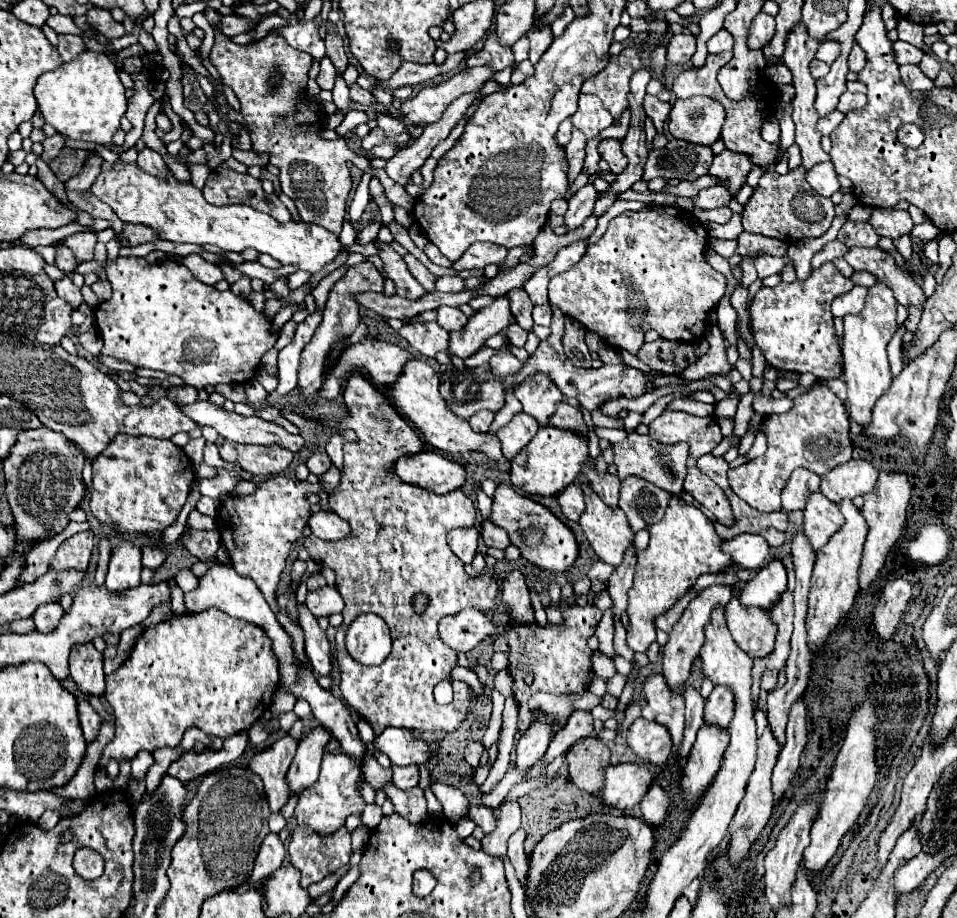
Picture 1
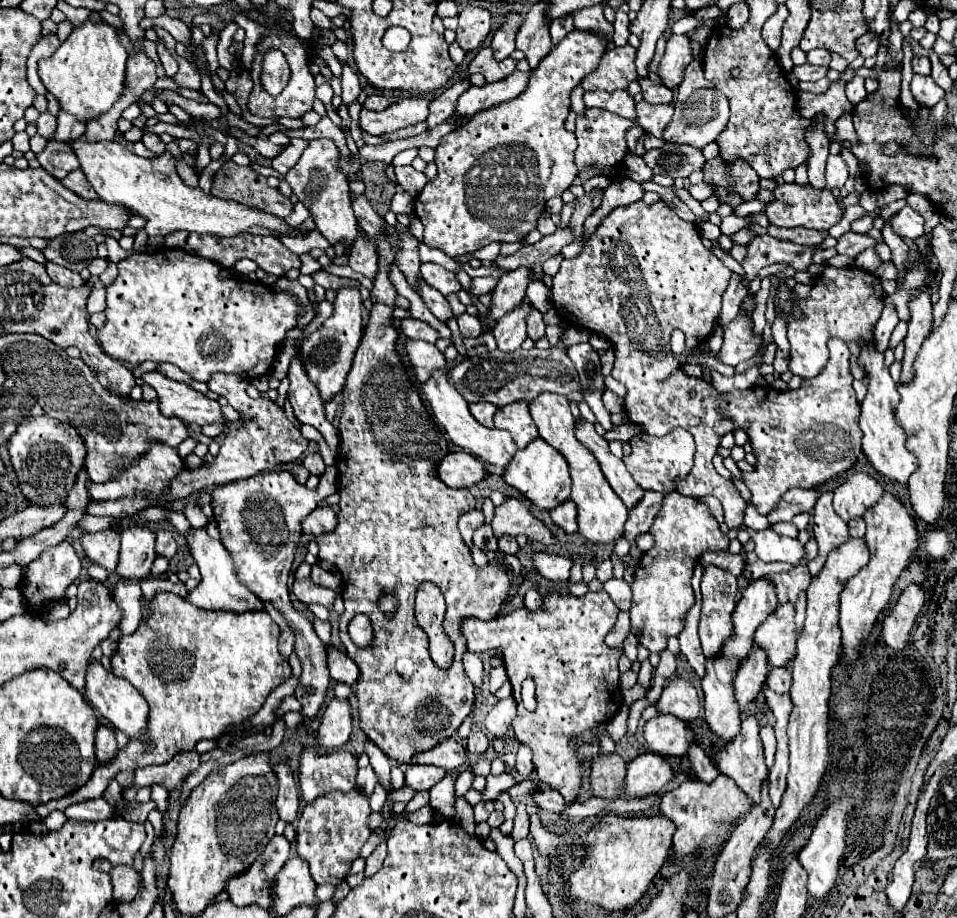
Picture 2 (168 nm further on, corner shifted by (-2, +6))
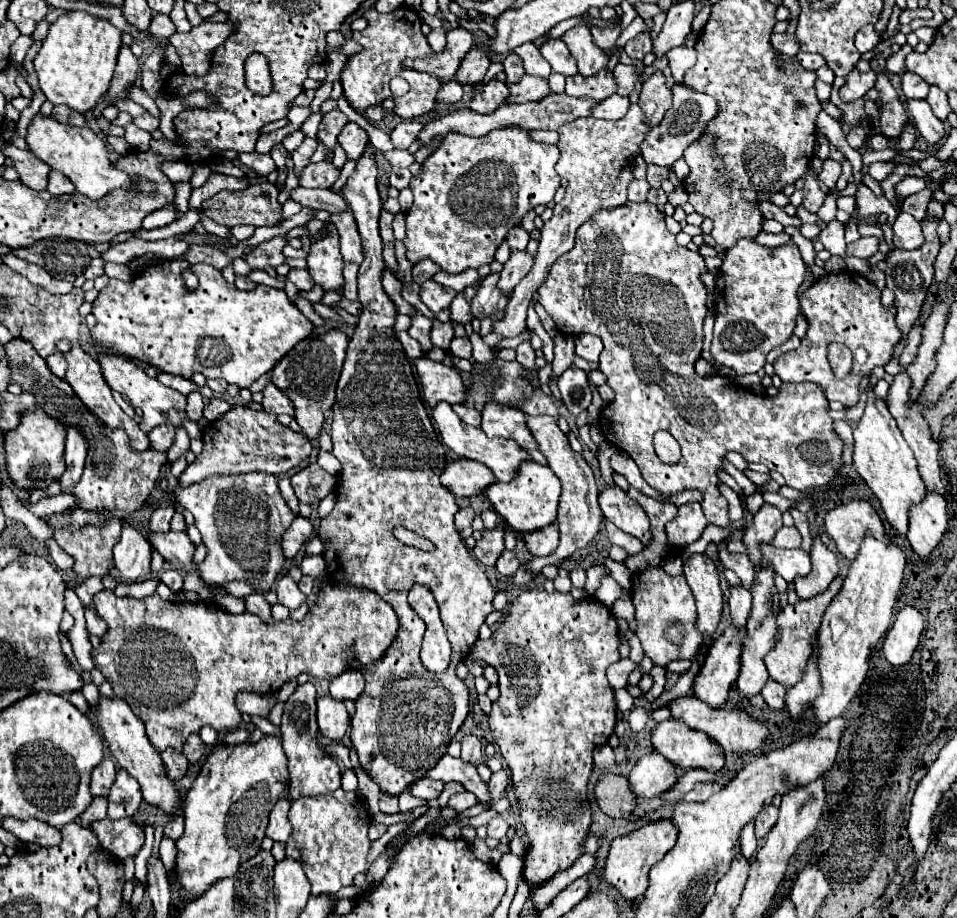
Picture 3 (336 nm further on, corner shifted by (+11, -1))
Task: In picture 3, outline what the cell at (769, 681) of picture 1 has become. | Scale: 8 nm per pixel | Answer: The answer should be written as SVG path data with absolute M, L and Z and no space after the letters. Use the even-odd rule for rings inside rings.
M769 679L761 691L765 703L771 707L771 709L783 709L785 707L785 687L775 683L773 679Z

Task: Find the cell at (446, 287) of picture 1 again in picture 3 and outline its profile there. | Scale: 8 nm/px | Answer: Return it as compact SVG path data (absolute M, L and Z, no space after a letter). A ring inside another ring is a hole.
M491 273L487 279L481 281L479 293L471 301L475 319L485 319L485 317L489 317L493 321L503 319L503 313L507 309L511 295L501 293L501 289L497 289L497 281L499 281L499 273Z

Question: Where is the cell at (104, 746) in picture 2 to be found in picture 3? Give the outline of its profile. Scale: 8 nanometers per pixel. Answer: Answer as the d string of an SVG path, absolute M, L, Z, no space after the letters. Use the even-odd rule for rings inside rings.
M103 759L103 763L97 765L93 769L93 775L91 775L91 793L93 793L93 797L107 797L111 785L115 781L115 775L117 775L115 763L111 759Z

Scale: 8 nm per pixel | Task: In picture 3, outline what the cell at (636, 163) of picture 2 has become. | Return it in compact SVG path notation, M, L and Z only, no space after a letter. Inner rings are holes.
M635 179L635 181L629 185L629 201L633 201L633 203L643 203L643 201L647 201L649 189L651 189L651 185L649 185L647 181Z

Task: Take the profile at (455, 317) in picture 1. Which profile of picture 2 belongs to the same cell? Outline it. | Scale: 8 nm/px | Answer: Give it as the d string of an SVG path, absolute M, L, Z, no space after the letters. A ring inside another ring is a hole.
M464 312L464 314L456 316L456 320L458 320L458 326L460 326L460 330L462 330L462 336L466 336L466 338L476 338L478 334L482 334L480 320L478 320L476 316L470 316L468 312Z

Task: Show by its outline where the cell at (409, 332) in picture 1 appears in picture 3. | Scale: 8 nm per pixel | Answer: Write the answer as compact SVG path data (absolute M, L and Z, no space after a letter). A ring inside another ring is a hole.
M407 331L397 333L397 337L399 337L399 341L403 343L403 349L405 349L405 353L407 353L407 357L409 357L409 359L417 359L417 357L421 357L421 355L423 355L421 345L419 345L413 337L409 337L409 333L407 333Z

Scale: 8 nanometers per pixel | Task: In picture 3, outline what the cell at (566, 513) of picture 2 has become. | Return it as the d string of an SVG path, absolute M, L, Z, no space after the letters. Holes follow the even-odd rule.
M555 523L547 525L545 529L537 529L537 531L525 535L525 547L535 557L553 553L553 549L557 549L557 545L559 545L559 533L557 533Z

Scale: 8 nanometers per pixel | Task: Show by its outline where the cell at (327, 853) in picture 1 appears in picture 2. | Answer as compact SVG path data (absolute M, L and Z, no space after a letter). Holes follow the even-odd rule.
M360 790L330 792L308 804L296 824L296 852L310 864L310 876L316 884L340 884L350 864L358 858L362 844L370 836L366 824L370 814L368 798Z

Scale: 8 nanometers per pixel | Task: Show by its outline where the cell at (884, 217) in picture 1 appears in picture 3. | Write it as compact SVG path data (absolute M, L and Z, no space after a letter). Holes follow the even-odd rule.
M899 213L897 221L893 223L893 245L901 249L919 249L925 243L921 223L915 221L909 213Z

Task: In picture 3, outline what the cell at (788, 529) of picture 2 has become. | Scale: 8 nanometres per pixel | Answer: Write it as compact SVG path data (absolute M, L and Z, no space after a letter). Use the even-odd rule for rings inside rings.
M781 527L773 539L773 545L785 549L797 549L801 547L801 533L795 527Z

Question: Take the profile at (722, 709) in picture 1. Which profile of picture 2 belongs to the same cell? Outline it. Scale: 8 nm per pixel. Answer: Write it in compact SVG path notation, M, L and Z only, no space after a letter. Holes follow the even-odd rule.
M752 648L750 656L740 664L734 678L734 700L740 708L748 706L748 702L758 698L758 692L766 682L766 674L766 652L762 648Z

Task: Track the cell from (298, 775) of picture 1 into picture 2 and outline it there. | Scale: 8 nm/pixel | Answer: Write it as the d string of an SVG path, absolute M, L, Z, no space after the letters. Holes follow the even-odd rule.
M334 698L320 720L320 726L316 730L316 742L322 750L332 750L336 744L346 744L352 732L352 718L350 718L350 706L346 700Z

